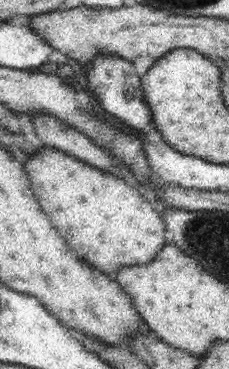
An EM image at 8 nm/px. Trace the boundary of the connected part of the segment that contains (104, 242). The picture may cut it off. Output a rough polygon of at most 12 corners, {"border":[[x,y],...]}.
{"border":[[58,148],[23,160],[82,261],[115,276],[164,246],[140,188]]}

